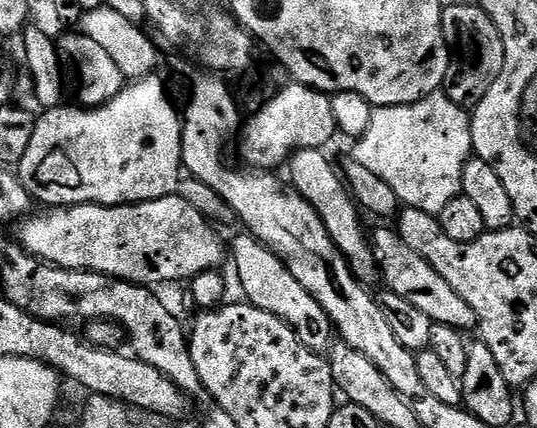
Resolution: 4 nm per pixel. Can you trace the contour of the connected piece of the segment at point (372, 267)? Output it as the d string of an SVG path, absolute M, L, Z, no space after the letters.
M317 147L296 151L285 167L285 170L291 174L290 186L302 199L309 201L309 205L313 205L333 245L337 245L337 249L345 257L356 279L364 285L372 285L371 283L375 282L378 284L381 276L379 267L375 263L375 254L369 242L368 232L366 230L363 232L364 216L355 200L351 198L351 192L348 191L347 184L337 170L336 164L335 167L331 164L327 153L326 150Z

